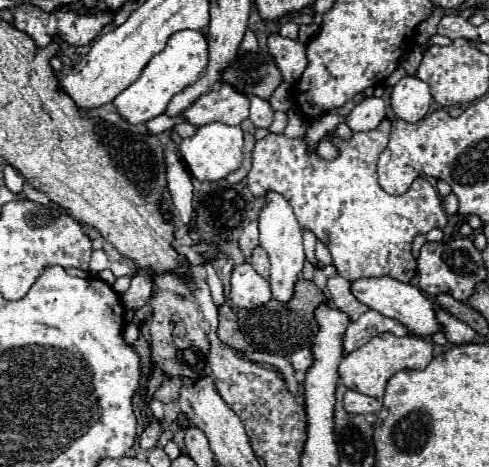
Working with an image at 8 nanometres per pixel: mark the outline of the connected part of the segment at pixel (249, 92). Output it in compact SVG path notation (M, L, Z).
M260 34L264 52L240 52L226 70L222 70L220 82L230 84L234 90L246 96L258 96L268 100L270 94L284 82L274 56L266 48L268 34Z

